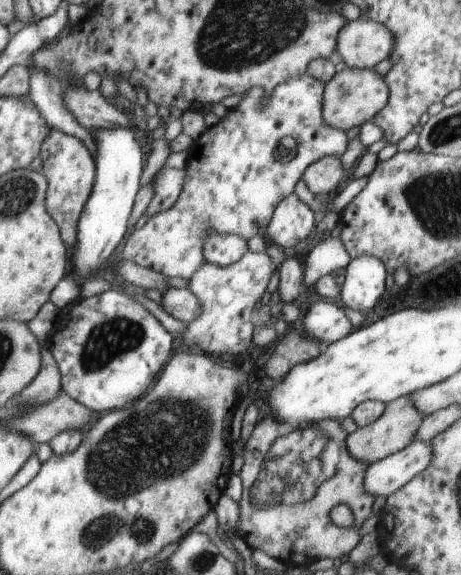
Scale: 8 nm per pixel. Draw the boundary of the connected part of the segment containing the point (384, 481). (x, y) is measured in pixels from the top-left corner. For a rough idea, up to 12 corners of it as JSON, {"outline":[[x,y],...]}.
{"outline":[[413,440],[367,466],[363,485],[389,497],[431,463],[431,441]]}

